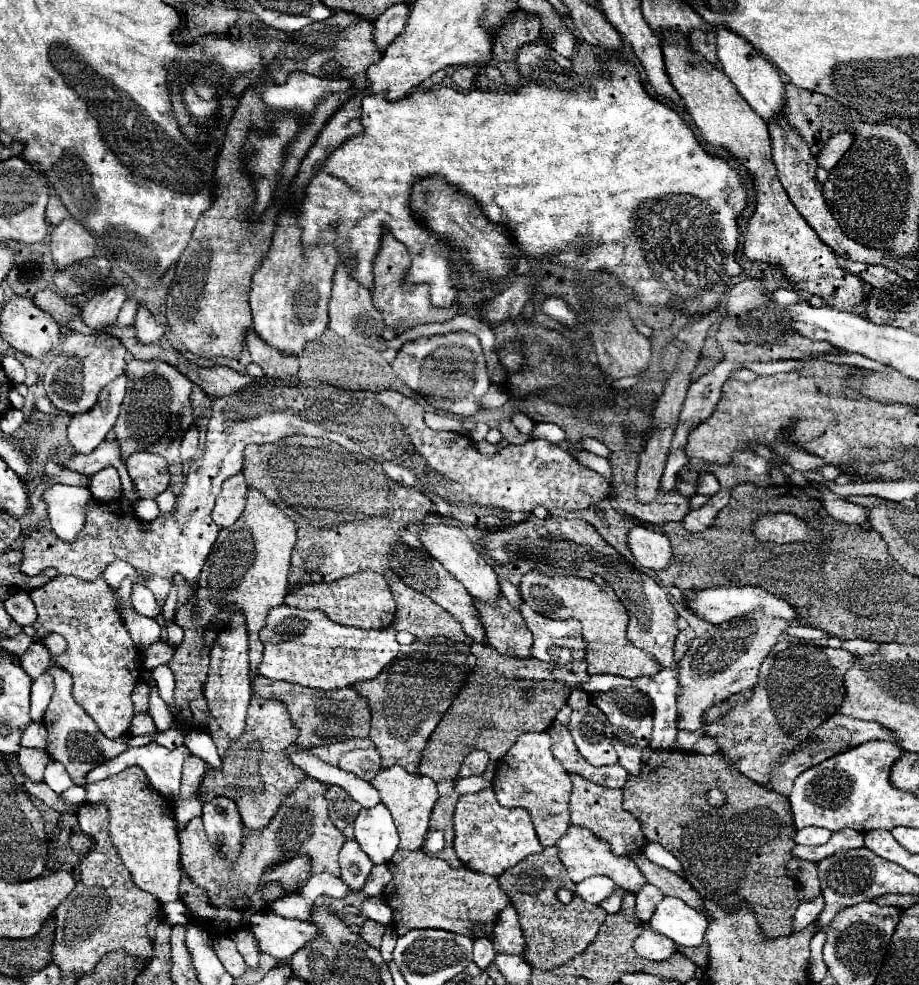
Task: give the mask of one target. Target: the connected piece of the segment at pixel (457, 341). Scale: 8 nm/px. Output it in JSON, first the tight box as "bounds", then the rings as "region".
{"bounds":[390,330,490,416],"region":[[[462,330],[410,340],[398,350],[396,360],[392,360],[390,366],[394,374],[414,392],[426,398],[430,406],[458,416],[476,414],[478,402],[490,386],[490,378],[486,376],[486,358],[480,340],[478,336]]]}

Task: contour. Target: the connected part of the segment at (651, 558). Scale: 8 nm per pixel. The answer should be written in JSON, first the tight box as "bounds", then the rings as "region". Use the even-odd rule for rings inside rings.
{"bounds":[628,526,672,570],"region":[[[632,526],[628,530],[628,548],[642,568],[660,570],[660,568],[668,566],[670,558],[672,558],[670,542],[664,538],[666,536],[660,530]]]}

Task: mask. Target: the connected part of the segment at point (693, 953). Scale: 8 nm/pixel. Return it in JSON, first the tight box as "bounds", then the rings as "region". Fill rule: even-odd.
{"bounds":[678,942,708,968],"region":[[[706,942],[700,948],[684,948],[684,946],[678,946],[678,952],[690,956],[700,968],[706,968],[708,966],[708,944]]]}

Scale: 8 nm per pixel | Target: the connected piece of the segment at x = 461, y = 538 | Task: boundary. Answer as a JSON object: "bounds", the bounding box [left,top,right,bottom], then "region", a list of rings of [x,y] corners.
{"bounds":[418,522,500,602],"region":[[[434,522],[428,528],[420,530],[418,534],[420,544],[458,580],[462,582],[462,586],[468,590],[470,596],[486,600],[486,602],[496,602],[500,596],[500,588],[498,588],[498,576],[492,570],[490,564],[486,564],[486,560],[474,550],[470,538],[456,526],[450,526],[446,522]]]}

